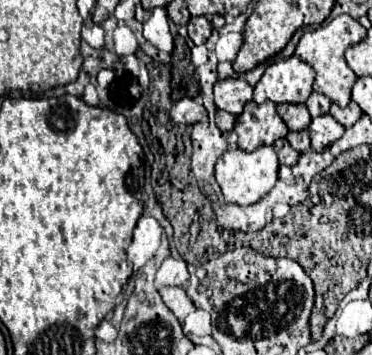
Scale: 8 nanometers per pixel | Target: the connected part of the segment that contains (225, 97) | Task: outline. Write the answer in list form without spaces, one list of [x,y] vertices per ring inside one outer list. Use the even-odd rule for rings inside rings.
[[[227,77],[215,83],[215,105],[227,113],[239,115],[243,111],[243,105],[251,101],[253,87],[245,79]]]

